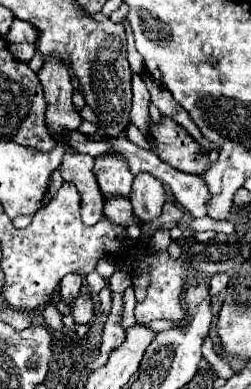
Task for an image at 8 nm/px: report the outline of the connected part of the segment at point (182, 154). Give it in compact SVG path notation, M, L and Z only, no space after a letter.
M162 116L160 122L150 120L150 136L154 138L160 160L172 168L198 176L208 170L208 154L200 152L202 146L172 118Z

